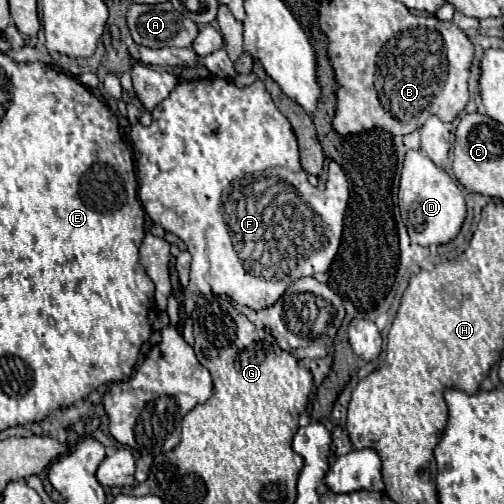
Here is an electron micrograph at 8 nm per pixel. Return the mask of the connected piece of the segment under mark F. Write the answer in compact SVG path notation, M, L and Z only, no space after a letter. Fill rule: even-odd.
M216 76L204 78L204 80L178 78L178 84L168 94L168 98L164 98L152 110L152 124L148 128L144 128L140 124L132 126L130 140L132 140L134 148L140 152L140 158L136 162L136 168L138 168L138 198L144 206L144 212L148 214L148 218L154 224L160 224L166 232L176 234L188 246L188 252L192 254L190 286L188 288L192 292L226 294L242 306L248 306L252 310L262 310L262 308L272 306L294 280L298 280L302 276L312 276L316 272L326 272L330 268L330 264L332 264L332 260L338 252L338 246L340 246L344 212L346 212L348 196L350 196L348 194L348 180L346 180L342 168L336 162L332 162L326 190L320 190L320 188L316 188L308 182L308 174L304 172L304 168L300 166L300 160L298 160L298 146L296 146L296 136L292 132L292 126L286 120L286 116L276 108L276 104L272 102L270 94L266 92L266 88L260 80L256 80L254 84L250 84L246 88L236 88L234 82L228 80L228 78L216 78Z

